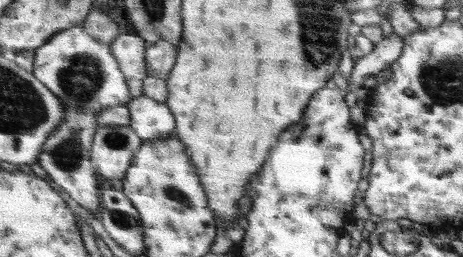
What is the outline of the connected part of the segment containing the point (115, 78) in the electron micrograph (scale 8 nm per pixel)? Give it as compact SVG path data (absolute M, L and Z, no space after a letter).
M83 23L73 29L63 31L53 37L43 48L37 49L36 69L33 73L63 100L63 105L66 105L66 113L68 113L66 120L55 131L55 135L49 137L45 151L39 155L38 163L76 202L94 213L101 207L101 197L97 197L97 195L101 195L101 181L99 181L99 173L97 173L98 167L94 164L92 157L95 134L100 128L98 113L102 113L109 107L129 104L131 93L129 85L119 69L118 61L115 61L112 49L109 49L109 45L103 45L89 31L85 31L85 25L86 23Z

